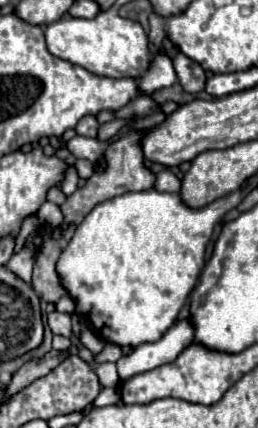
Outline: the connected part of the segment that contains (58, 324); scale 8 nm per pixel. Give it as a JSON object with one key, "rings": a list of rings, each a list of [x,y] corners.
{"rings":[[[53,311],[53,313],[49,313],[47,321],[49,321],[49,327],[53,329],[55,335],[71,337],[71,315],[67,315],[67,313],[59,313],[59,311]]]}

